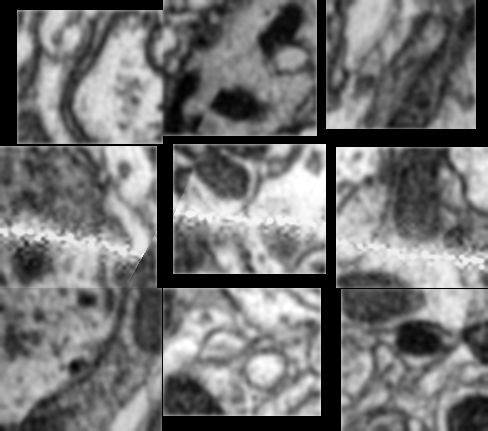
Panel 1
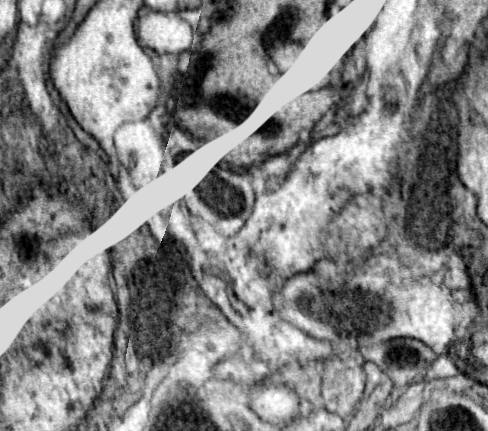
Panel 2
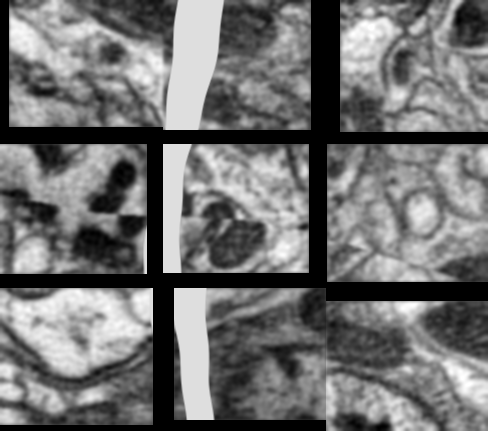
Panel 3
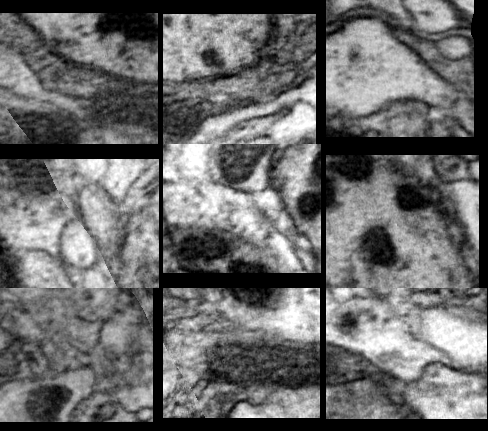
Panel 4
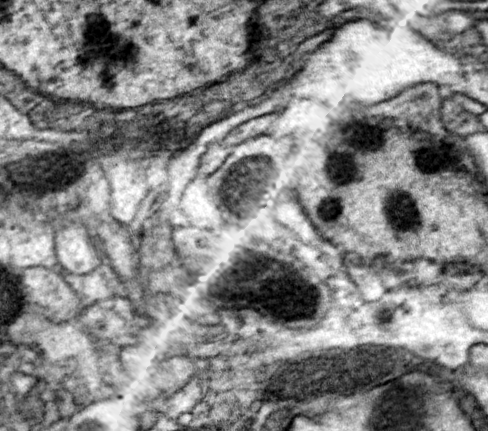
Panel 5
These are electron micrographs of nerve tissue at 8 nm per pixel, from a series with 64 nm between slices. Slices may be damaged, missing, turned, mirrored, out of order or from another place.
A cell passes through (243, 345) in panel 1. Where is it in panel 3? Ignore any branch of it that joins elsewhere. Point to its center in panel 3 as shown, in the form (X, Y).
(386, 226)

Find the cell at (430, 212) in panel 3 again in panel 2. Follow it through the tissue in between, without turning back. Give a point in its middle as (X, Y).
(275, 405)

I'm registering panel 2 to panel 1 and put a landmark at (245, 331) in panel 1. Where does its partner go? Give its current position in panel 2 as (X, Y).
(253, 365)

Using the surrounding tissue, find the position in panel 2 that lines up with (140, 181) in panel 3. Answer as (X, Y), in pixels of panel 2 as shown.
(263, 145)

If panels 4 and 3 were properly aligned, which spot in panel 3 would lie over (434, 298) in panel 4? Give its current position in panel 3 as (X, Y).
(26, 72)

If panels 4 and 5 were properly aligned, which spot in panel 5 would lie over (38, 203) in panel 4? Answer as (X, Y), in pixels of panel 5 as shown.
(25, 219)

